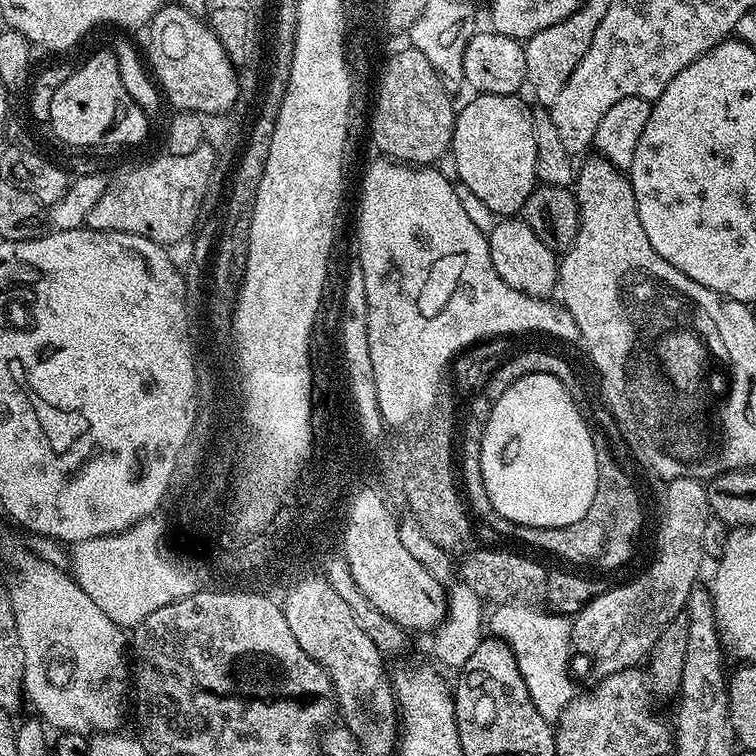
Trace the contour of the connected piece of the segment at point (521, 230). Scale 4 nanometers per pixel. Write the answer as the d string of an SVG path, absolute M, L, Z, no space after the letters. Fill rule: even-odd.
M500 218L487 233L490 262L498 270L498 278L514 290L527 296L548 298L558 288L558 256L526 226L523 218Z

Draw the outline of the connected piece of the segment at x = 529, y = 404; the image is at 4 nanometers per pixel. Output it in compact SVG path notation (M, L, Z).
M527 374L526 377L518 378L497 401L493 402L493 409L490 410L490 416L483 421L483 432L481 434L481 452L479 466L482 472L482 482L486 486L488 500L494 506L502 518L506 518L515 524L525 524L535 528L561 528L570 526L578 522L590 510L590 502L594 502L594 494L598 490L600 481L600 456L596 452L596 444L592 441L593 429L589 427L583 414L580 412L580 405L576 403L573 393L563 385L552 374Z

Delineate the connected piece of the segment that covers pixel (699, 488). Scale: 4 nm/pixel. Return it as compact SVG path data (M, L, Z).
M674 478L667 481L664 492L664 513L660 516L660 553L656 561L641 574L637 580L629 584L617 583L616 587L594 597L583 610L577 613L575 627L572 629L572 646L577 653L592 659L596 667L597 677L613 676L627 668L635 668L651 653L654 642L674 622L676 616L681 615L688 607L688 598L692 589L697 587L700 576L700 563L706 560L702 546L702 533L710 519L708 510L708 489L701 481L694 478Z

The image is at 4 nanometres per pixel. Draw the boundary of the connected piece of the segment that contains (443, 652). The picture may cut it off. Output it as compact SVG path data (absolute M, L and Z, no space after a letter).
M405 514L404 517L400 516L396 525L402 546L406 546L406 551L418 562L422 562L422 566L426 566L426 570L441 584L447 586L446 595L448 597L448 612L444 618L444 623L439 628L435 629L434 637L436 641L433 642L432 648L436 651L436 656L445 664L446 667L452 670L458 670L466 662L466 658L470 658L470 654L474 654L474 650L478 650L480 641L486 632L486 612L484 616L484 608L486 609L485 601L478 598L478 594L474 594L474 590L470 590L470 586L466 586L462 582L455 582L450 584L453 576L454 580L454 560L451 560L449 553L444 551L438 545L427 537L427 534L419 526L419 522L411 514Z

